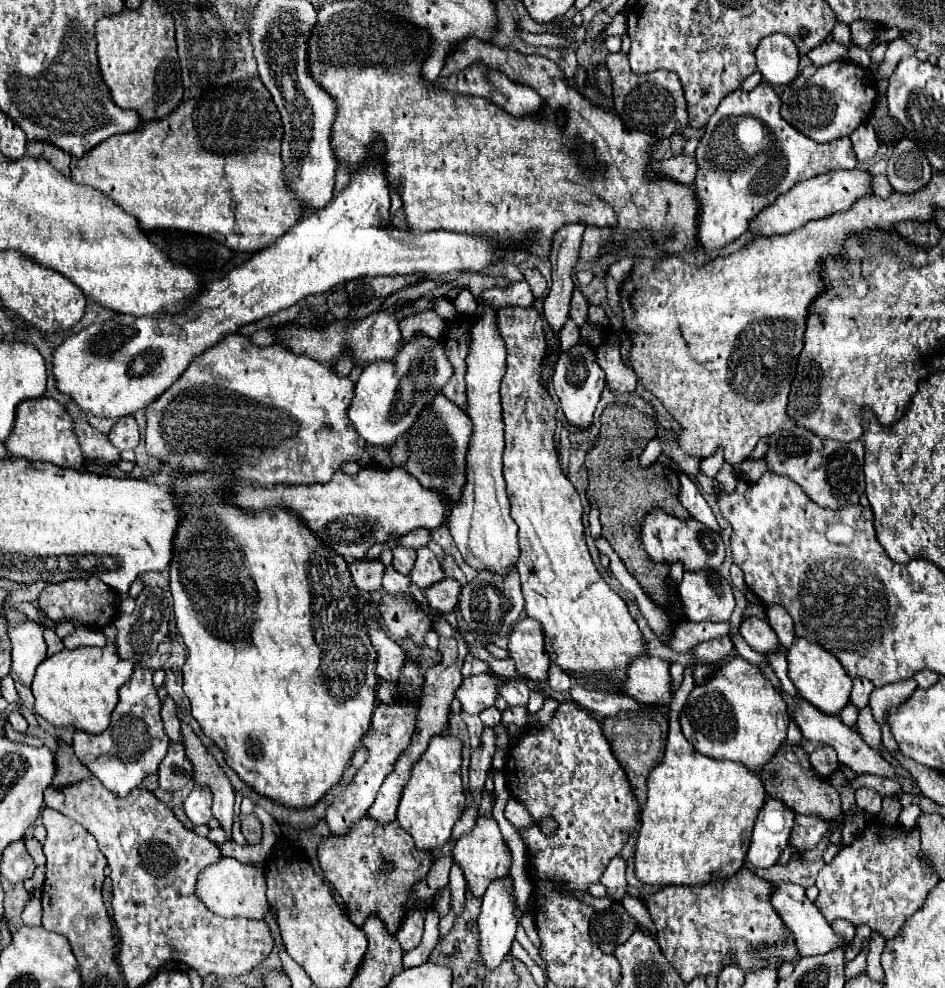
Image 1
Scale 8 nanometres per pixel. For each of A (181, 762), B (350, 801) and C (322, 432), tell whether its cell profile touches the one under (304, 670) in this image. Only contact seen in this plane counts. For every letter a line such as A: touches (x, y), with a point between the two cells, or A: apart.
A: apart
B: touches (370, 723)
C: touches (199, 471)

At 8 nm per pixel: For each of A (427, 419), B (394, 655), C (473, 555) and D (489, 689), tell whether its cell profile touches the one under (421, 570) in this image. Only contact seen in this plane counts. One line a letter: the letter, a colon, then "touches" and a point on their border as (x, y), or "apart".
A: apart
B: apart
C: apart
D: apart

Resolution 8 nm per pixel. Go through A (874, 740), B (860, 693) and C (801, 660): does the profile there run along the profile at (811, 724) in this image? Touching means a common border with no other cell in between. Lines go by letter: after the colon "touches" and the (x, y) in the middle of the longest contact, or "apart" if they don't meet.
A: touches (883, 758)
B: apart
C: touches (816, 707)

